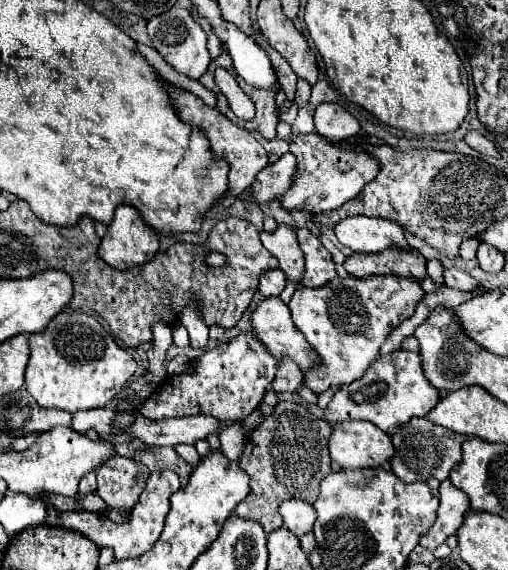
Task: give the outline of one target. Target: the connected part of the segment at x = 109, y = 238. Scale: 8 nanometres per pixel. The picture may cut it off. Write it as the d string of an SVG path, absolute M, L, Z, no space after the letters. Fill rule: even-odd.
M120 204L114 212L114 218L112 222L108 224L106 228L106 234L100 242L100 248L98 248L98 254L104 262L108 262L110 266L114 268L128 268L128 266L136 266L136 264L144 264L148 262L150 258L154 258L154 254L158 252L158 244L160 242L160 234L156 230L152 230L144 218L138 214L136 208L128 206L128 204Z

